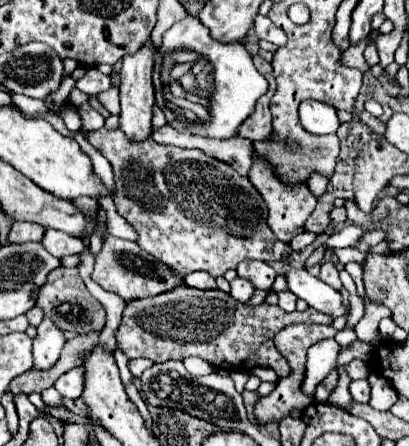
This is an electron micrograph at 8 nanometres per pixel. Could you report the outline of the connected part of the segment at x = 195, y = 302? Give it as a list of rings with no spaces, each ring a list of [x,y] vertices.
[[[181,286],[167,294],[129,302],[115,338],[117,348],[127,358],[167,362],[183,360],[187,356],[201,356],[211,366],[225,368],[229,372],[249,372],[251,368],[267,366],[273,368],[279,378],[283,378],[289,374],[289,364],[285,364],[277,352],[273,338],[281,328],[299,322],[331,324],[331,318],[313,308],[307,308],[305,312],[285,312],[279,306],[269,306],[265,302],[259,306],[245,306],[221,290],[197,290]]]

